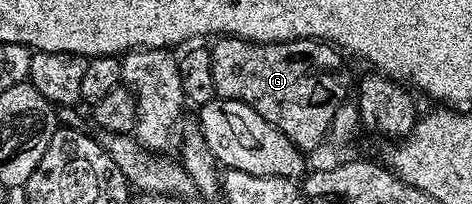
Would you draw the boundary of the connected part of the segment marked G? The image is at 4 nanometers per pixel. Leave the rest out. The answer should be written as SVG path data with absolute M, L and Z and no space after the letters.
M219 36L210 43L209 49L216 95L249 104L257 116L269 120L269 124L277 127L293 145L304 152L312 152L322 142L324 144L334 112L353 94L351 70L343 63L344 55L330 42L309 38L297 38L289 42L247 42L244 38Z

